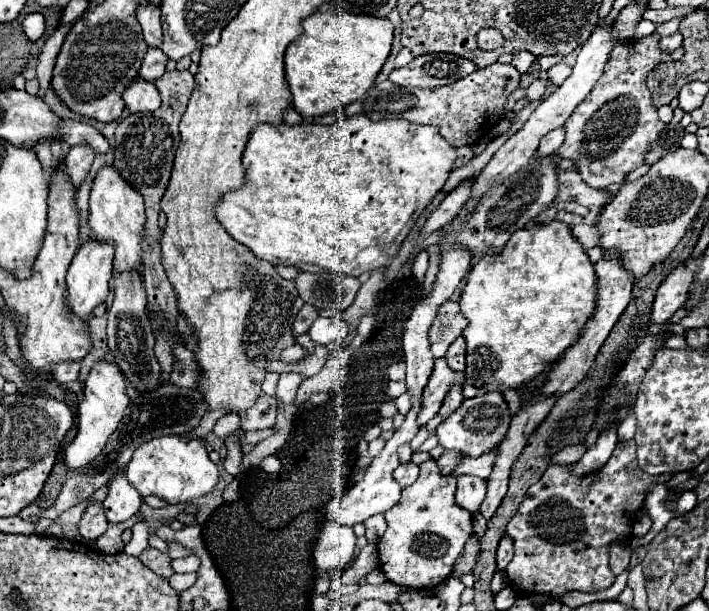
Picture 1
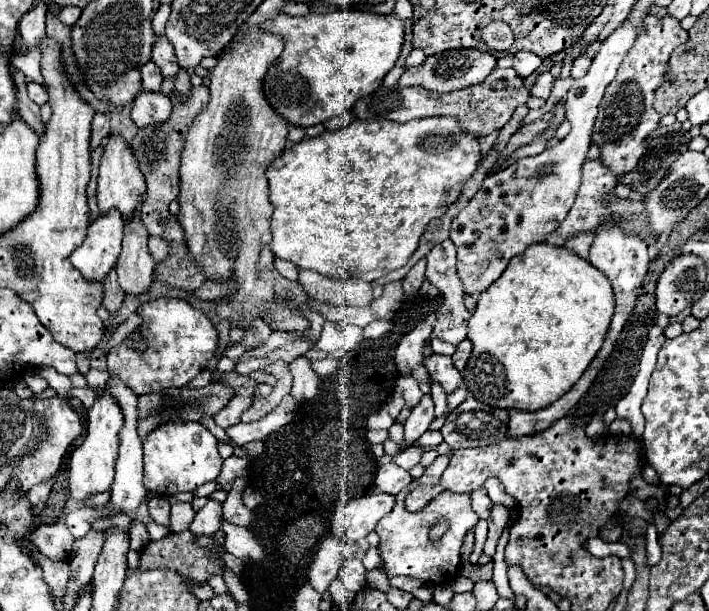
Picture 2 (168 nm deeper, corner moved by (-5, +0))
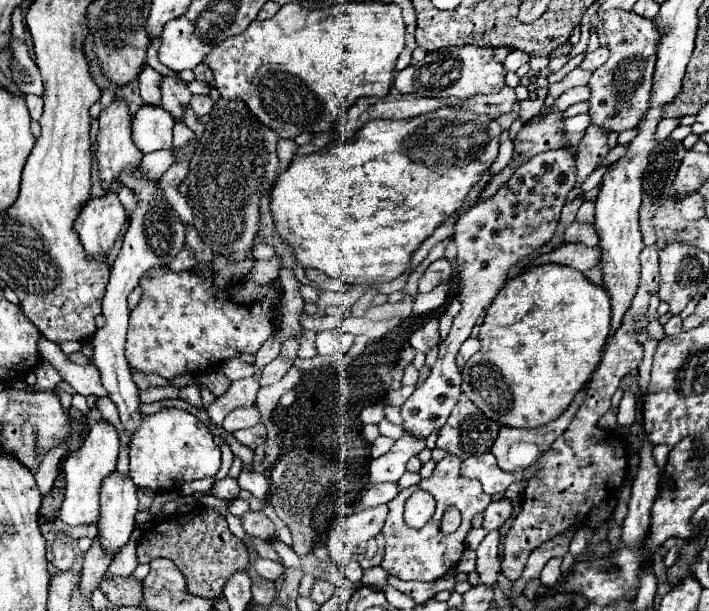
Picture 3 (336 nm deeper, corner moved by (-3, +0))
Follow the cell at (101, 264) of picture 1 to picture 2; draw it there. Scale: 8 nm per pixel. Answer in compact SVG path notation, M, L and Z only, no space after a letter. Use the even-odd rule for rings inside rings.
M111 211L95 219L87 229L87 239L71 253L71 265L79 269L87 281L105 281L121 253L123 219L119 211Z

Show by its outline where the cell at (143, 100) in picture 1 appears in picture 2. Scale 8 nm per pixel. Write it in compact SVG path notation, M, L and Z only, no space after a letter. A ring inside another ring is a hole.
M141 91L135 101L133 101L133 111L131 119L135 121L137 127L147 127L151 123L161 123L169 117L171 113L171 101L163 93L151 93L151 91Z

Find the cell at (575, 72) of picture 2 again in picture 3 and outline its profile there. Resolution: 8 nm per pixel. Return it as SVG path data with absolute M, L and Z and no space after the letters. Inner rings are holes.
M599 47L599 49L595 49L593 53L589 53L589 55L585 57L585 61L581 63L581 67L595 71L595 69L601 67L607 59L609 59L609 49L607 49L607 47Z

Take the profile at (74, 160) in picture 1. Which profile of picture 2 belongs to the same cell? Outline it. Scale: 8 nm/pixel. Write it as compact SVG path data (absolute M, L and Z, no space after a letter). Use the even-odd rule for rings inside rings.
M95 115L93 127L91 127L91 151L95 151L101 145L101 139L109 135L109 115Z

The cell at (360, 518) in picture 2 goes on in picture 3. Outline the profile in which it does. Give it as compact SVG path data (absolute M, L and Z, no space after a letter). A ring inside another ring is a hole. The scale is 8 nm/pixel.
M381 505L365 509L361 513L353 513L349 517L335 518L331 523L333 531L329 531L325 542L331 561L347 567L355 555L355 549L381 531L387 513L387 505Z

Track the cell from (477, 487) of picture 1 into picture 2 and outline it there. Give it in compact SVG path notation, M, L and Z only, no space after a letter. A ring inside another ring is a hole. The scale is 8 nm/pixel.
M479 487L479 489L471 491L471 507L479 515L479 519L487 519L489 517L491 505L493 505L493 501L489 499L485 487Z

